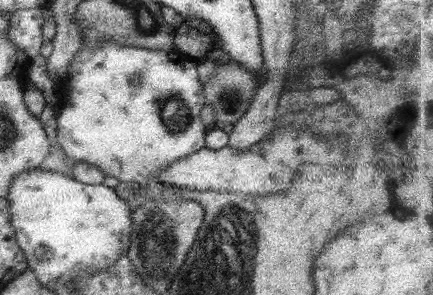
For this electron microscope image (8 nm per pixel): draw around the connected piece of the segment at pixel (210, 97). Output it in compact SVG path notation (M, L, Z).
M227 60L214 70L210 80L202 85L204 102L213 107L214 120L234 124L248 109L251 90L257 86L256 74Z

